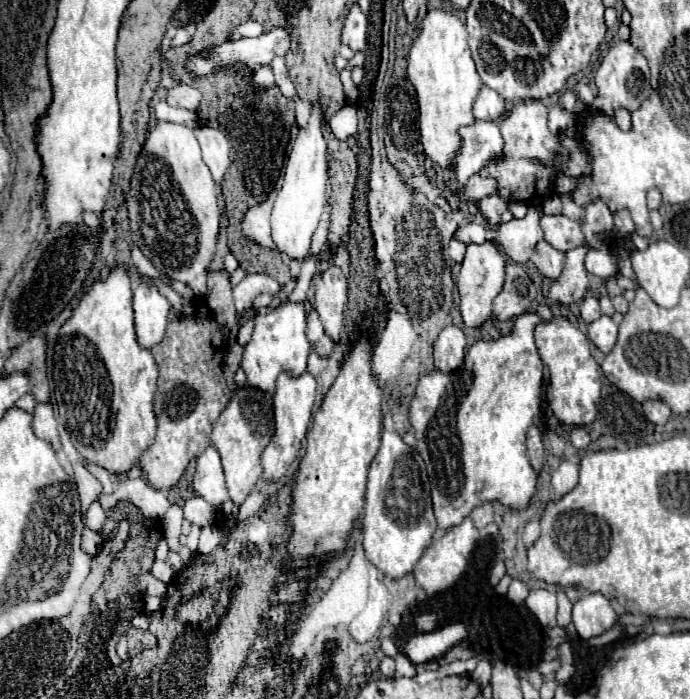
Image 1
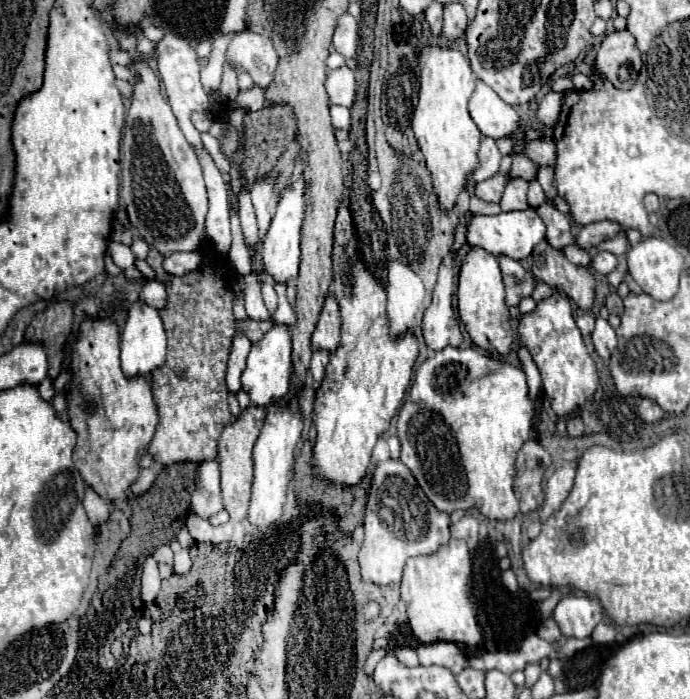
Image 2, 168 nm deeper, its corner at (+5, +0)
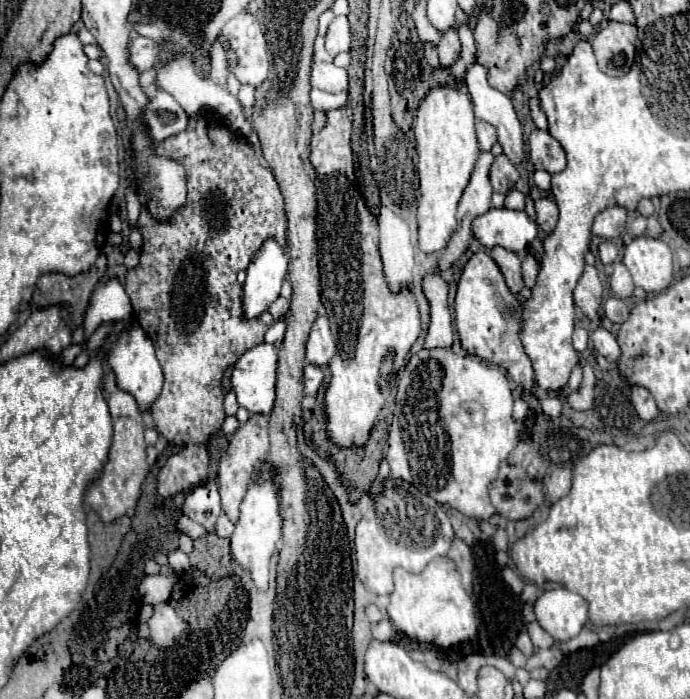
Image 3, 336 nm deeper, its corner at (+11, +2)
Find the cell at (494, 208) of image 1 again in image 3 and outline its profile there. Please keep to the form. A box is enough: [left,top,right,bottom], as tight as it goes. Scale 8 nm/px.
[491,154,519,194]

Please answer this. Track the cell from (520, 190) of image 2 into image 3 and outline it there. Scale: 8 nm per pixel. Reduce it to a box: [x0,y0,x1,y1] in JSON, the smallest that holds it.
[505,190,525,210]

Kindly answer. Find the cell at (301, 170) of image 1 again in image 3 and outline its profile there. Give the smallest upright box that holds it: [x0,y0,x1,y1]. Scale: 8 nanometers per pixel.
[241,240,289,320]

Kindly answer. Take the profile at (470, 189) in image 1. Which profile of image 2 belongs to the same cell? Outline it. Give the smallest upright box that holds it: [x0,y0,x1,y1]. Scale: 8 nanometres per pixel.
[471,138,501,184]

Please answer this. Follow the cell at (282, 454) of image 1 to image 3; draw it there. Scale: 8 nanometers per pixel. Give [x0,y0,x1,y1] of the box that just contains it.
[231,462,283,592]

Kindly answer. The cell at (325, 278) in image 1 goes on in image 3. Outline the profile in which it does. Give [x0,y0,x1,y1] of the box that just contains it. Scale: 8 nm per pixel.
[307,316,335,368]

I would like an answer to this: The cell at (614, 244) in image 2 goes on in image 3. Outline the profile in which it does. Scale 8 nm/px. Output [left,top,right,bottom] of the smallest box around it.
[535,198,559,234]

